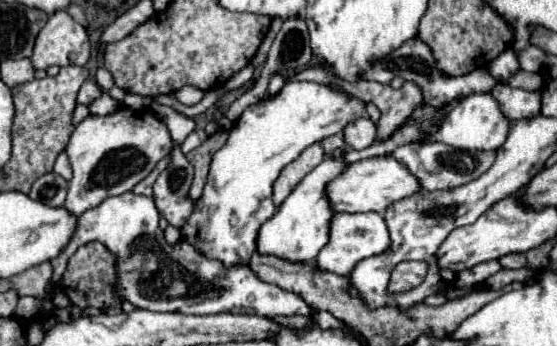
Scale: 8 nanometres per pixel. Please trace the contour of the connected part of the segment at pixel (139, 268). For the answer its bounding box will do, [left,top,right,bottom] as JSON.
[51,191,313,317]

